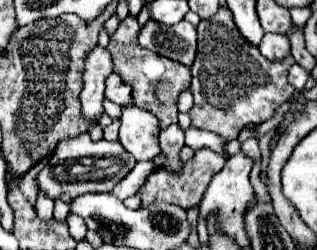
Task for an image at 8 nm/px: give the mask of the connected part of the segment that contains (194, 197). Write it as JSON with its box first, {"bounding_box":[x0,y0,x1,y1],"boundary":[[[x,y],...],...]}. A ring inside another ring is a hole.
{"bounding_box":[137,149,227,209],"boundary":[[[199,149],[195,153],[195,157],[183,165],[181,175],[173,175],[173,173],[169,173],[165,169],[155,169],[149,175],[149,179],[145,181],[145,185],[139,189],[137,195],[143,199],[143,207],[147,207],[147,205],[151,205],[155,201],[167,201],[167,203],[175,203],[175,205],[179,205],[183,209],[191,209],[191,207],[199,205],[199,201],[201,201],[201,197],[203,197],[203,193],[205,193],[211,177],[217,171],[221,171],[221,167],[225,165],[225,161],[227,159],[225,159],[223,153],[215,153],[211,149]]]}

